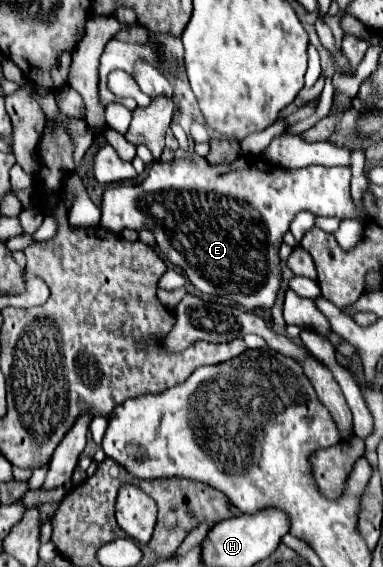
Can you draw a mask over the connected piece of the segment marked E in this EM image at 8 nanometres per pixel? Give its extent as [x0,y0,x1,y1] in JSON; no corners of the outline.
[100,156,364,310]

